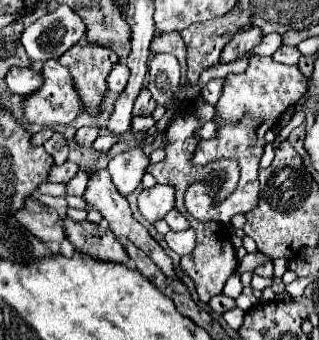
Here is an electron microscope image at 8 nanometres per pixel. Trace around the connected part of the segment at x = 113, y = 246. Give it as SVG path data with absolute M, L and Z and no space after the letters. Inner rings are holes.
M66 217L64 229L66 229L66 237L74 245L74 249L90 255L92 259L112 261L112 263L118 263L120 255L124 255L124 259L128 259L122 243L106 227L100 227L100 225L90 223L90 221L76 223L70 217Z

